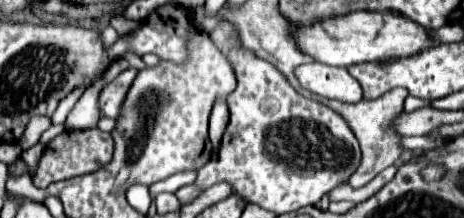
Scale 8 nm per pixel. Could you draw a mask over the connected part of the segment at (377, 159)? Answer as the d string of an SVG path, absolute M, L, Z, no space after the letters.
M394 88L389 92L386 92L384 96L376 98L376 100L360 100L360 102L354 102L354 104L344 104L344 102L338 102L338 100L328 100L328 98L320 98L320 96L310 96L326 106L330 106L332 110L340 112L348 124L352 126L352 132L356 134L360 146L362 146L362 162L358 166L358 170L348 178L348 184L352 188L360 188L360 186L366 186L376 174L380 174L384 168L392 166L394 160L402 154L402 148L400 148L400 136L394 134L394 130L390 128L390 122L394 116L398 116L403 111L403 102L406 96L409 95L406 88Z

